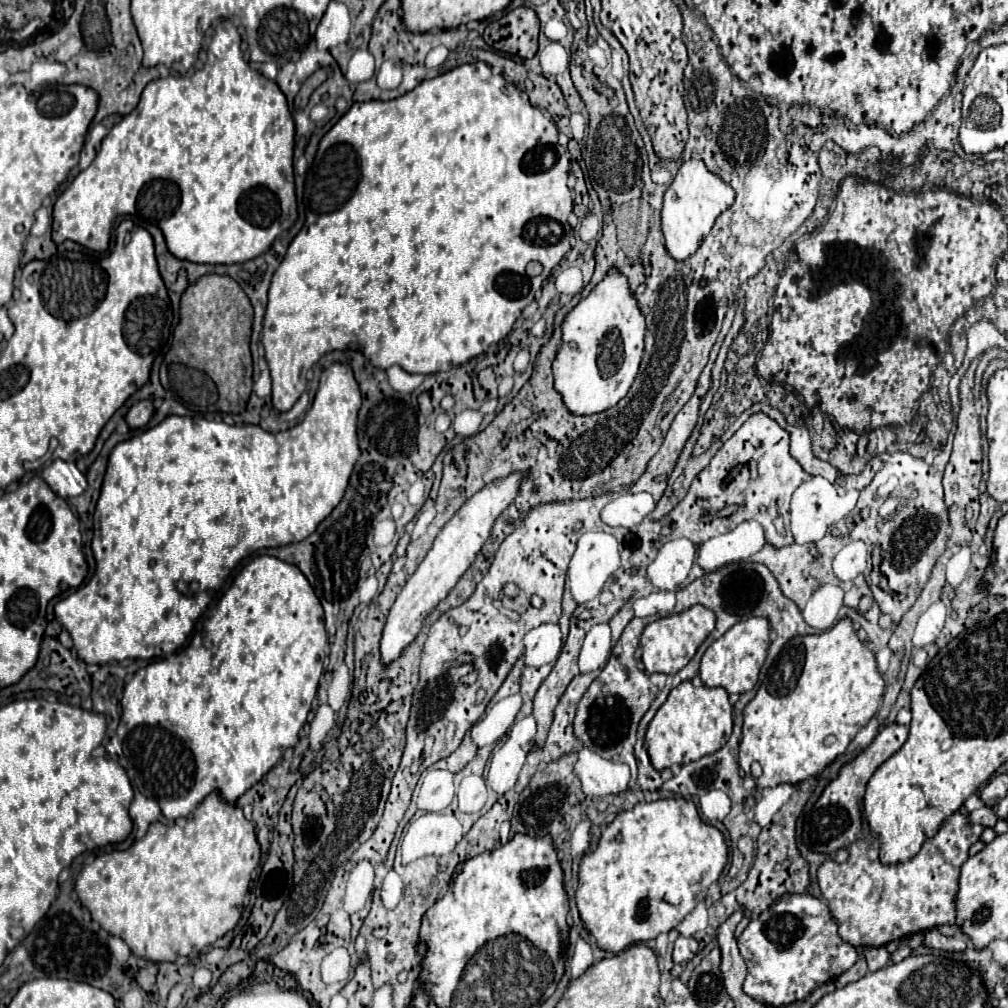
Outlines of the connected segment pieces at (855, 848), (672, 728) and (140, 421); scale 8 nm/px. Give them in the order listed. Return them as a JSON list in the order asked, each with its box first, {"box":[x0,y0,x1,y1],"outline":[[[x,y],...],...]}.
[{"box":[817,813,983,947],"outline":[[[955,813],[907,863],[881,865],[877,845],[867,841],[851,843],[845,863],[827,859],[817,871],[817,881],[837,919],[841,939],[855,947],[883,947],[889,941],[925,931],[933,925],[953,925],[953,893],[957,891],[959,871],[969,859],[969,847],[979,841],[983,829],[979,823],[969,825],[967,815]]]},{"box":[645,681,733,769],"outline":[[[691,681],[679,683],[671,689],[667,701],[659,707],[651,719],[645,735],[649,759],[655,769],[667,769],[671,765],[697,761],[717,749],[721,749],[733,727],[733,707],[723,687],[695,687]]]},{"box":[125,401,155,429],"outline":[[[139,401],[129,409],[129,413],[125,415],[125,421],[131,429],[143,429],[149,423],[153,411],[155,409],[153,409],[151,401]]]}]

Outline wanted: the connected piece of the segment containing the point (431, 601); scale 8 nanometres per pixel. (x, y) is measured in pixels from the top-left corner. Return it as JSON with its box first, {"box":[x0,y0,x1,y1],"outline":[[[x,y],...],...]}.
{"box":[381,473,523,665],"outline":[[[513,473],[497,483],[491,483],[483,487],[479,493],[475,493],[471,499],[465,501],[465,505],[453,515],[453,519],[441,529],[441,533],[435,537],[433,547],[429,549],[427,557],[421,561],[417,571],[409,577],[407,585],[399,593],[397,601],[393,603],[385,629],[381,639],[381,661],[383,665],[391,663],[399,657],[399,653],[417,637],[423,619],[435,609],[435,605],[445,599],[445,595],[455,587],[459,577],[469,569],[469,565],[475,561],[477,553],[481,551],[483,543],[489,539],[489,531],[495,523],[495,519],[509,507],[509,503],[515,499],[517,489],[521,485],[523,475]]]}

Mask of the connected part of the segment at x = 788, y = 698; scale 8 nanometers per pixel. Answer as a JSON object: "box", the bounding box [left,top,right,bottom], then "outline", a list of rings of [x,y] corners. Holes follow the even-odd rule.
{"box":[739,619,885,789],"outline":[[[841,619],[825,633],[791,639],[779,653],[777,661],[771,665],[757,695],[745,707],[743,737],[739,747],[741,769],[745,771],[745,775],[749,775],[752,763],[761,765],[761,777],[755,779],[757,789],[777,787],[781,783],[799,785],[811,777],[817,777],[831,761],[835,761],[837,755],[845,753],[853,737],[877,713],[883,701],[883,691],[885,683],[877,673],[875,655],[865,647],[865,643],[859,641],[849,619]],[[827,735],[835,735],[833,745],[823,743]]]}

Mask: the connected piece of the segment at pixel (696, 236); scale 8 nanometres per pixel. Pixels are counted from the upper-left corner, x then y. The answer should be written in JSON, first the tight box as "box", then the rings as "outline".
{"box":[661,155,735,261],"outline":[[[693,155],[689,161],[683,161],[675,181],[665,191],[663,209],[661,209],[661,231],[665,235],[665,247],[669,255],[677,261],[693,255],[701,241],[709,235],[715,219],[735,203],[735,191],[715,173],[711,173],[703,159]]]}

